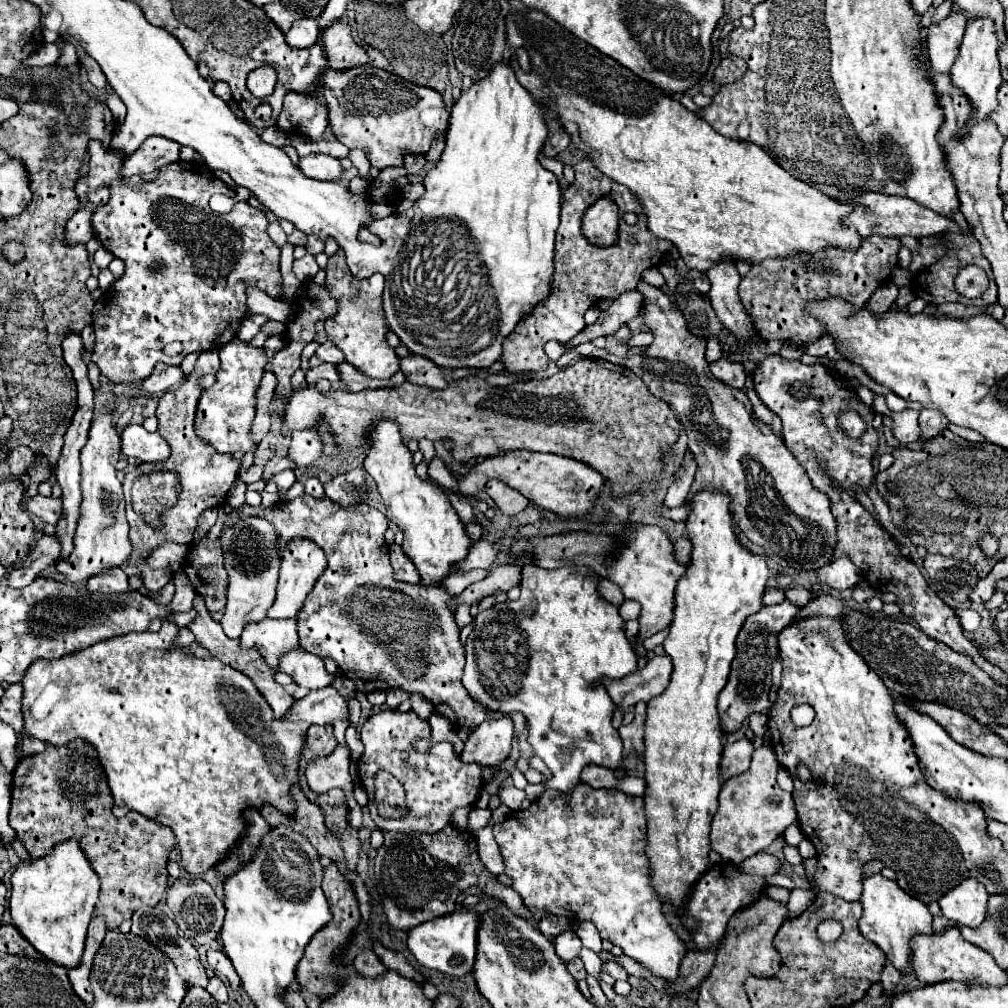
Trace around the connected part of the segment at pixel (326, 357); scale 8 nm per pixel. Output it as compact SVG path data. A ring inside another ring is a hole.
M328 340L318 346L316 356L318 356L322 362L330 362L330 364L342 364L342 362L344 362L344 354L342 354L332 342L328 342Z

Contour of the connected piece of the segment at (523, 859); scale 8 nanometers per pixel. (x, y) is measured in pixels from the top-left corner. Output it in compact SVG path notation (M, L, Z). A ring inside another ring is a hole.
M588 784L578 786L572 794L546 790L526 810L514 812L504 822L494 824L494 838L504 858L504 872L514 880L512 888L522 896L524 906L532 912L534 920L551 914L594 922L604 940L620 946L626 956L646 966L654 976L664 980L680 976L680 960L686 954L686 944L666 920L664 900L652 886L642 796L628 796L620 790L592 788Z

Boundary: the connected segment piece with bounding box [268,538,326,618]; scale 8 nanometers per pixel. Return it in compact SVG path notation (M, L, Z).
M292 538L286 548L282 550L282 568L280 568L280 580L278 580L278 594L276 600L272 604L272 608L268 610L268 618L292 618L300 612L308 592L312 590L316 578L320 576L320 572L324 572L326 568L326 556L320 550L320 546L316 546L316 542L308 540L308 538Z

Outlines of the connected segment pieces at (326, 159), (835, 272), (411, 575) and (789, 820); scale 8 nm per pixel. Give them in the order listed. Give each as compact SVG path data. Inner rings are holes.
M310 154L306 158L300 158L300 170L314 180L340 180L344 174L344 168L338 158L328 154Z
M868 236L862 240L860 250L826 250L824 254L816 254L814 260L804 266L802 258L790 258L788 262L760 262L750 268L750 272L740 280L740 300L748 314L754 318L754 324L764 340L782 340L806 346L816 342L824 336L824 326L820 320L806 312L810 302L828 300L828 298L842 298L854 306L854 310L862 310L864 302L874 294L874 290L890 278L892 268L898 264L898 250L902 242L898 238L882 238L882 236Z
M392 544L390 546L390 562L392 562L392 568L394 568L394 574L396 574L396 580L406 580L406 582L420 582L420 574L414 566L412 560L408 560L408 556L404 556L404 550L402 546L398 544Z
M760 746L752 756L748 772L728 778L720 792L720 808L714 814L712 824L712 850L724 860L740 864L744 858L768 848L784 830L798 822L798 812L790 792L784 792L776 784L776 758L772 746Z

